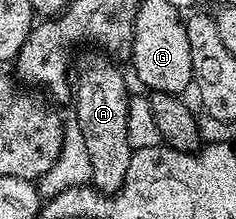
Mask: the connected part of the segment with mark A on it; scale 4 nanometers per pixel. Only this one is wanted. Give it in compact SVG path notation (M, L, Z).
M100 53L81 62L81 75L75 78L75 102L77 119L75 125L81 130L85 154L91 162L92 189L116 192L121 189L131 164L134 149L129 144L129 99L131 90L125 87L125 78L117 66L112 66Z

